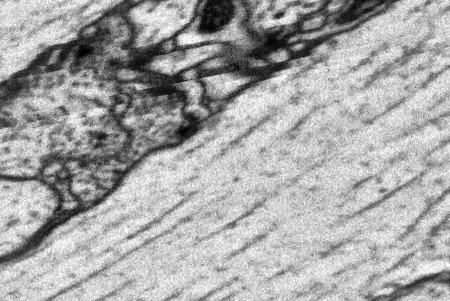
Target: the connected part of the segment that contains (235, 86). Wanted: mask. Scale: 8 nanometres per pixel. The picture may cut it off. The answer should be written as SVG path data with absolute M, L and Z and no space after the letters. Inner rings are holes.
M224 71L224 73L212 73L212 75L202 77L202 81L206 85L206 97L210 101L230 99L236 93L240 93L244 87L248 87L260 79L262 79L262 75L244 73L244 71Z

